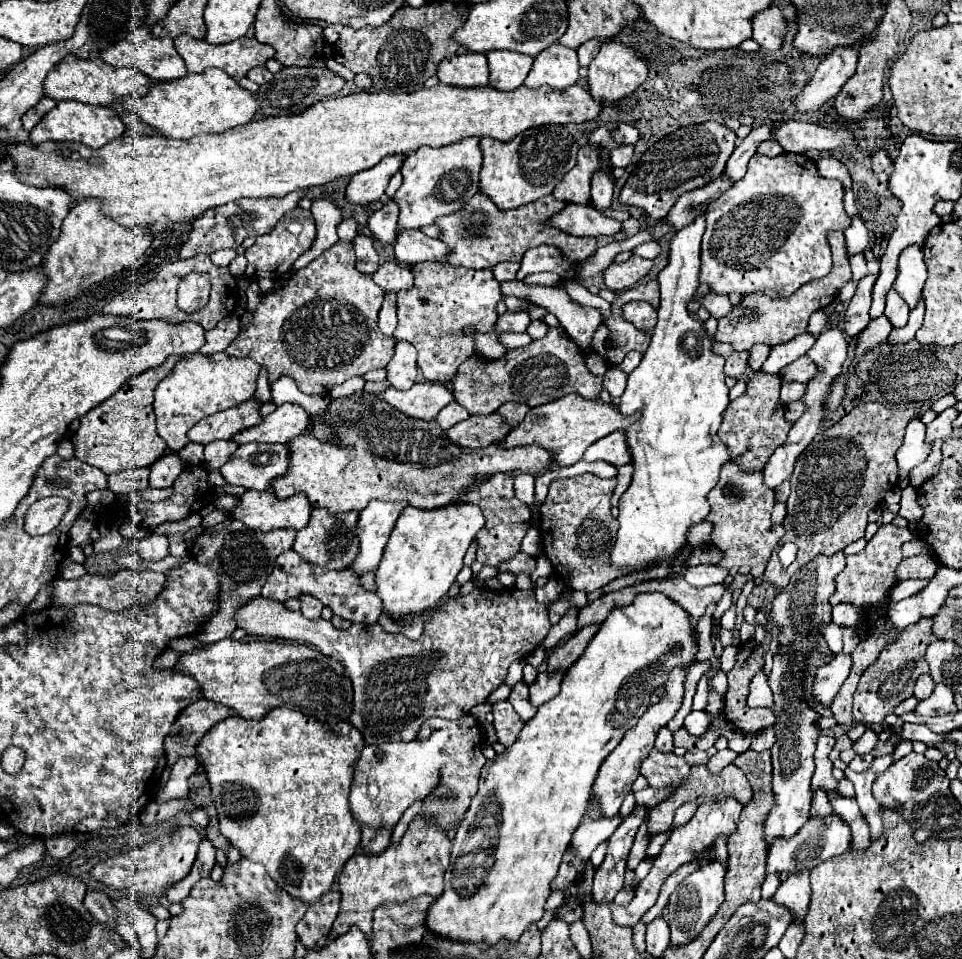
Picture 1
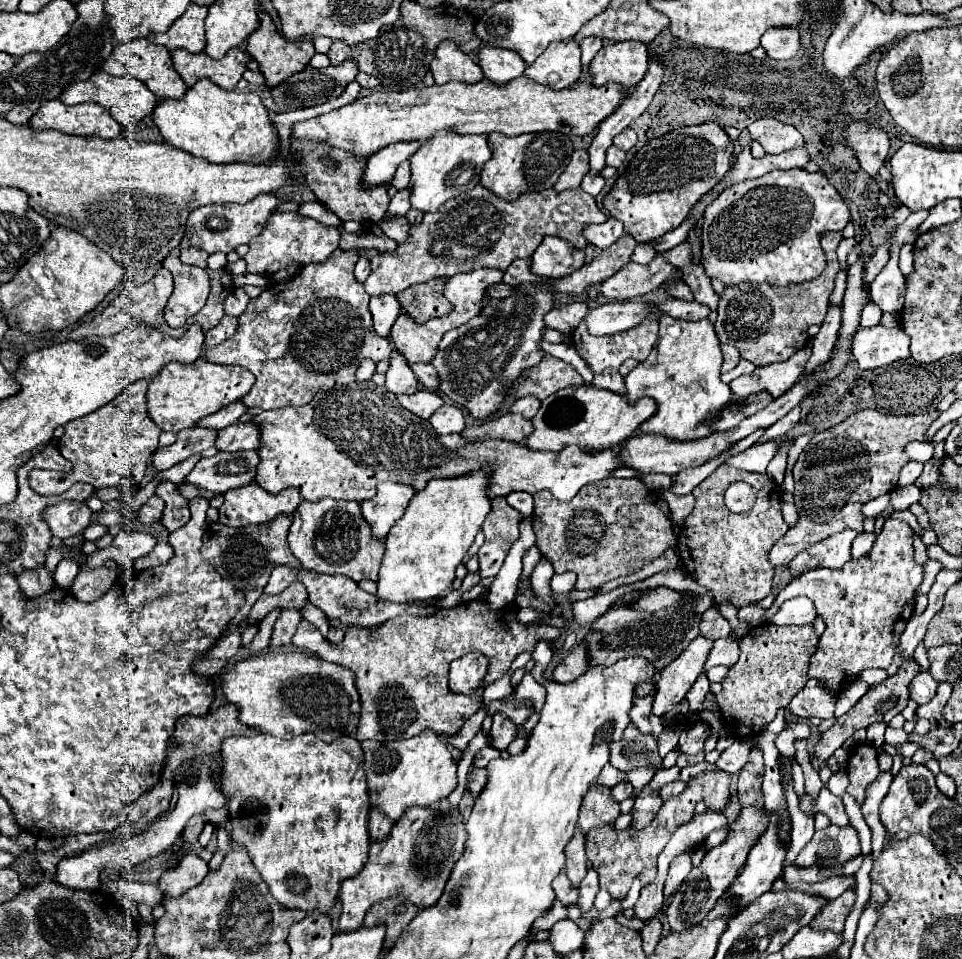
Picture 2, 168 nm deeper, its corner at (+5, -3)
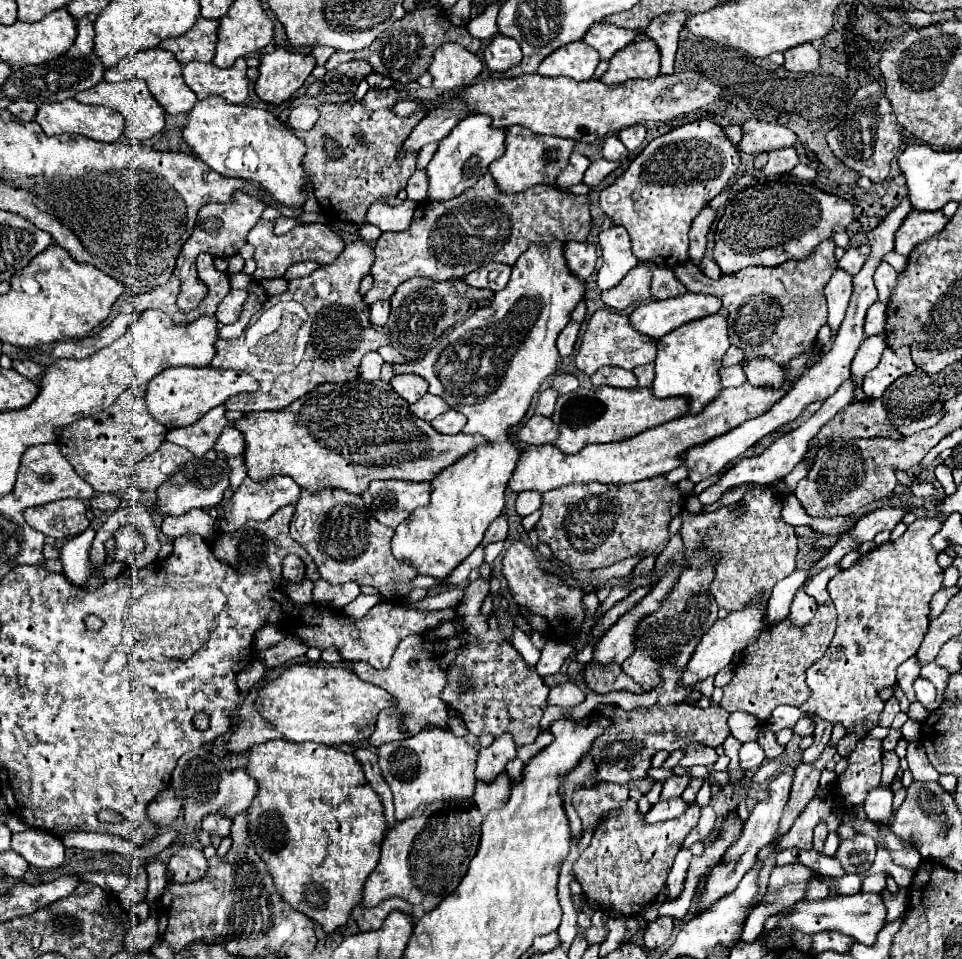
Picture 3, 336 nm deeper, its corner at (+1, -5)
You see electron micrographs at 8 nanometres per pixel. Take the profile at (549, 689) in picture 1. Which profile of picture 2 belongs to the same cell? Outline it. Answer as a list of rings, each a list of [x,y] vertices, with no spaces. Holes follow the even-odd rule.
[[[576,646],[576,650],[572,650],[552,672],[552,680],[554,682],[572,682],[576,680],[580,674],[584,674],[588,670],[588,658],[584,654],[584,646]]]

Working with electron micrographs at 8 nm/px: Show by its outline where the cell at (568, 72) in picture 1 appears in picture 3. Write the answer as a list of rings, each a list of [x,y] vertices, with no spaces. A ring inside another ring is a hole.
[[[584,40],[572,42],[568,46],[552,52],[540,66],[540,76],[568,76],[574,80],[590,80],[600,62],[598,52]]]

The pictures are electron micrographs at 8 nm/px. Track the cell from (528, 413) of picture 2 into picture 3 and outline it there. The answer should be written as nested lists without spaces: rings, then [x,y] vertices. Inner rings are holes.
[[[548,388],[548,390],[540,392],[538,406],[536,406],[536,414],[542,414],[542,416],[552,416],[552,414],[554,414],[556,400],[558,400],[558,392],[556,392],[554,388]]]

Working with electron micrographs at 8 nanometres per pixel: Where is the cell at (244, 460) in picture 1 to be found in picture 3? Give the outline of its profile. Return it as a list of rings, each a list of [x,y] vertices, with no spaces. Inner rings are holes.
[[[192,458],[188,464],[182,466],[182,472],[176,472],[168,480],[164,480],[156,490],[154,512],[160,516],[180,516],[192,508],[210,510],[214,508],[228,488],[228,464],[224,460],[206,460],[206,458]]]

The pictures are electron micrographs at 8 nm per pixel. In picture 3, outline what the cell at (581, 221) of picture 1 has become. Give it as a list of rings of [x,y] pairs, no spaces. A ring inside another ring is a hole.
[[[620,226],[600,232],[598,242],[602,248],[602,258],[608,260],[608,264],[602,264],[596,282],[600,290],[610,290],[618,286],[620,280],[638,264],[638,258],[632,254],[628,232]]]

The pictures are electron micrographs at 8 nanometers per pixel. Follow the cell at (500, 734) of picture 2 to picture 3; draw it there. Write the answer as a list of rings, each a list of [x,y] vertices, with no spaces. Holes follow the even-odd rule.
[[[500,736],[492,746],[480,748],[480,760],[476,766],[476,778],[490,784],[498,774],[506,770],[506,764],[516,758],[516,744],[512,736]]]

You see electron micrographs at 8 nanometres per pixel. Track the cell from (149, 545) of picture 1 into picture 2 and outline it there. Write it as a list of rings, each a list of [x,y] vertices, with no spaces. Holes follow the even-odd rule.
[[[124,530],[120,532],[112,546],[106,548],[106,550],[96,550],[94,554],[88,556],[88,564],[94,568],[94,566],[102,566],[108,558],[120,562],[120,566],[132,566],[132,562],[136,558],[142,558],[146,556],[148,552],[154,550],[156,546],[156,538],[148,532],[138,532],[138,530]]]

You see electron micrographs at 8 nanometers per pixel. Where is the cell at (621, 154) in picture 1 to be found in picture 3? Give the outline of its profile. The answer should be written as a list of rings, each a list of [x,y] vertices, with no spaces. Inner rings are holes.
[[[608,136],[608,138],[604,140],[602,152],[604,152],[604,158],[606,158],[606,160],[618,160],[618,162],[622,162],[622,160],[628,158],[628,150],[626,150],[626,146],[618,140],[618,136]]]

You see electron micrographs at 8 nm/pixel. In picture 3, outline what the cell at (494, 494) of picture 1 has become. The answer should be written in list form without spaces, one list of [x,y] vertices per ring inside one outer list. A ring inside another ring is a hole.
[[[474,580],[464,588],[464,598],[456,608],[456,620],[464,624],[460,636],[462,644],[456,660],[448,664],[446,688],[440,698],[462,714],[462,720],[470,734],[482,736],[512,734],[516,746],[532,744],[540,732],[540,718],[548,708],[548,692],[544,678],[538,676],[536,668],[526,664],[514,650],[510,640],[504,636],[496,614],[482,614],[482,602],[488,596],[490,582]]]

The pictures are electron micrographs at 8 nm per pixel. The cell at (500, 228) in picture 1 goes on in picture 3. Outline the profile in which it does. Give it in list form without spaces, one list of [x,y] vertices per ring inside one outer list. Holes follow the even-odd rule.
[[[486,172],[472,188],[446,202],[418,204],[412,224],[404,232],[384,232],[376,242],[376,260],[372,266],[374,286],[364,296],[370,306],[376,300],[390,300],[396,288],[414,276],[432,280],[464,278],[488,262],[514,264],[530,244],[548,240],[584,242],[590,232],[588,196],[558,192],[552,186],[532,186],[518,194],[498,190],[494,178]]]

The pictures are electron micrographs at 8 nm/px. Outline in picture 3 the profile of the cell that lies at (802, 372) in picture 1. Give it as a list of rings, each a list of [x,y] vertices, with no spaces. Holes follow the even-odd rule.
[[[762,356],[744,362],[742,370],[750,384],[780,384],[780,376],[784,376],[784,372],[780,372],[780,364]]]

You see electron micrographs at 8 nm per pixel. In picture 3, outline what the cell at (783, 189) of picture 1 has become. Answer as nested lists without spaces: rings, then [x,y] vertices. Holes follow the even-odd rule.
[[[772,182],[772,184],[756,184],[736,194],[736,198],[726,206],[724,216],[718,222],[716,230],[716,248],[714,248],[714,260],[718,262],[722,274],[736,274],[746,266],[776,266],[784,260],[802,260],[820,244],[822,240],[828,240],[834,232],[834,226],[846,228],[852,222],[852,206],[848,200],[840,196],[826,194],[822,190],[816,190],[806,184],[784,184],[784,182]]]

